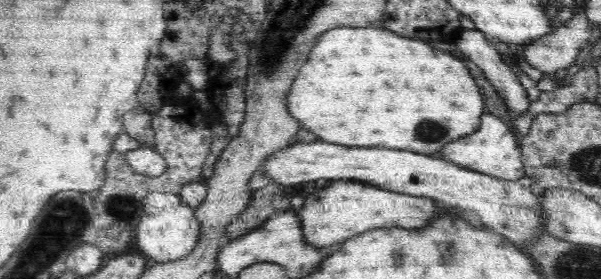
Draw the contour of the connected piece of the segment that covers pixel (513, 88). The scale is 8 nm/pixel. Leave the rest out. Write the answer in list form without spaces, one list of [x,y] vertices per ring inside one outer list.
[[[462,29],[452,41],[451,48],[475,63],[484,77],[495,87],[498,95],[513,115],[524,113],[531,104],[526,89],[518,80],[519,71],[504,60],[480,30]]]

